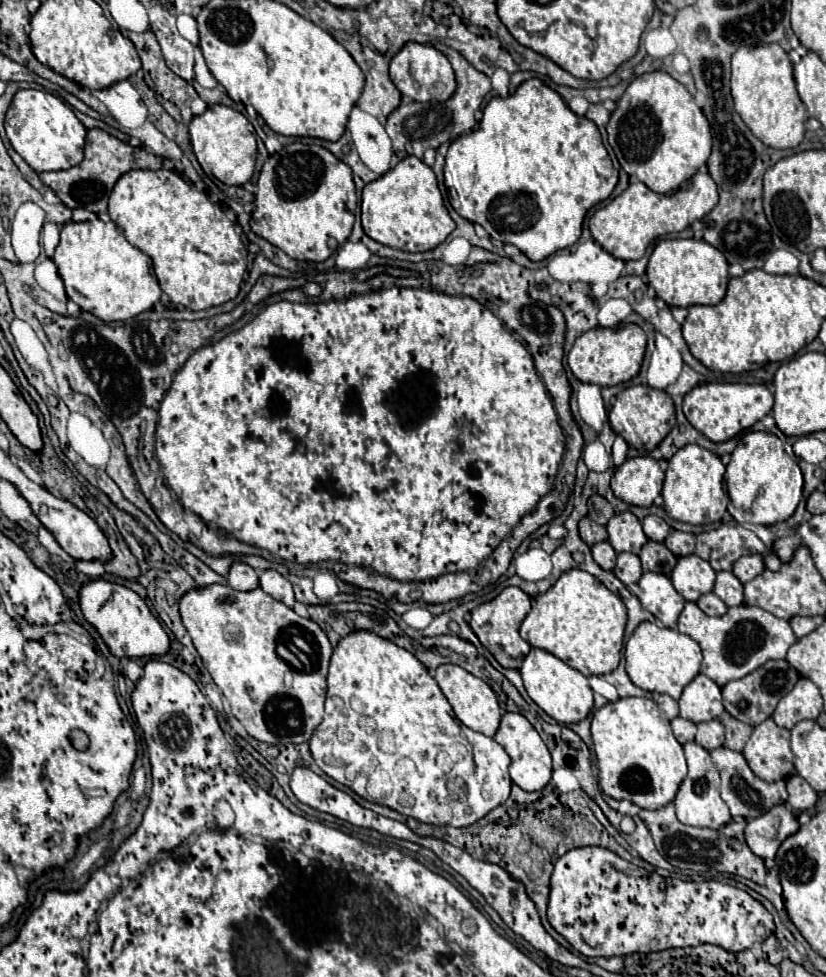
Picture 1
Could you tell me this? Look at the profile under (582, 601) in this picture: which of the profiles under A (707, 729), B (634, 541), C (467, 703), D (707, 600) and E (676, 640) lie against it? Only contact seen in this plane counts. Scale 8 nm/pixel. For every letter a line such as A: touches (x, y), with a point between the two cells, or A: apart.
A: apart
B: apart
C: apart
D: apart
E: touches (623, 648)

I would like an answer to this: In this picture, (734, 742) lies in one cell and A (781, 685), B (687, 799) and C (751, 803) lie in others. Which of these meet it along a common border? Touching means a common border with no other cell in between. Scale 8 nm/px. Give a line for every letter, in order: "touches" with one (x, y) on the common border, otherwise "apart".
A: touches (738, 718)
B: apart
C: touches (732, 749)

